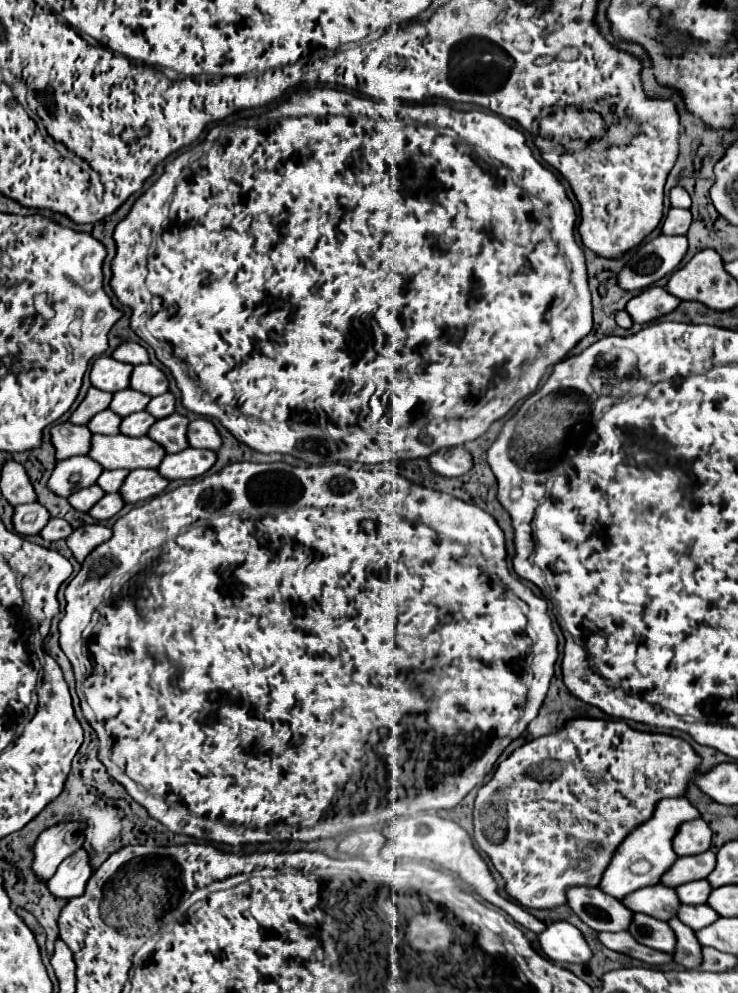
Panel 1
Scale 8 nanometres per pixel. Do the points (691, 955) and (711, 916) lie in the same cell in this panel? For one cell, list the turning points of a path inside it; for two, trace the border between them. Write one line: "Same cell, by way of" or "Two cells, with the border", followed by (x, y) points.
Two cells, with the border (676, 916), (684, 925), (687, 925), (696, 932)

